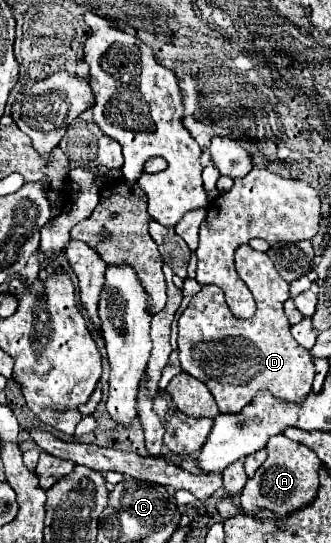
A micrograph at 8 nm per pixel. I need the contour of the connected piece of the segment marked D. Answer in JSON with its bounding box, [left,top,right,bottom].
[178,244,314,414]

